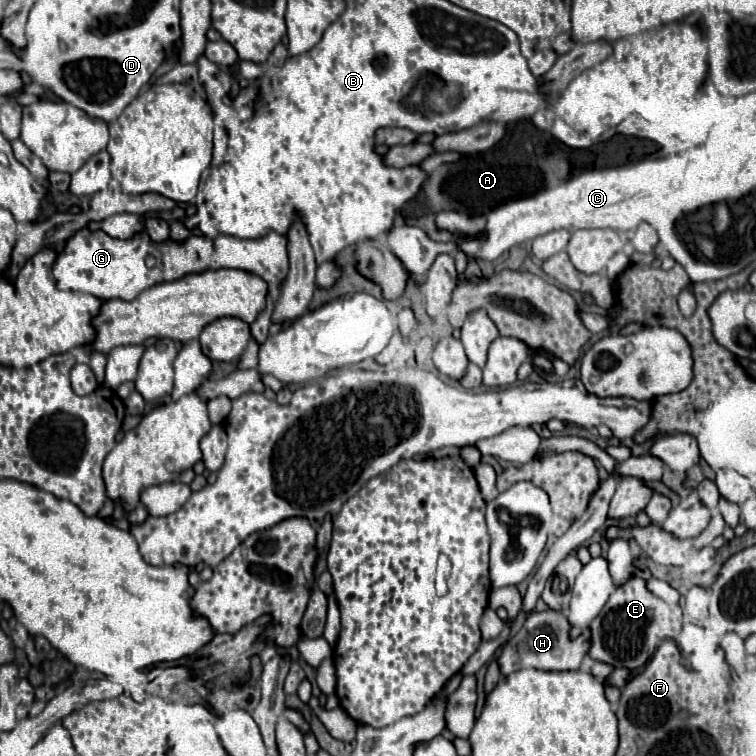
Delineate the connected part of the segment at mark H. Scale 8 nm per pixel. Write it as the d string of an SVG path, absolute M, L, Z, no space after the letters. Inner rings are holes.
M546 610L546 612L532 612L526 618L526 624L518 636L510 640L496 656L502 676L508 676L522 668L536 668L536 670L578 670L582 658L588 652L588 638L580 636L576 640L568 638L568 620L562 612Z

